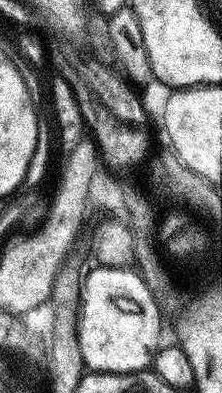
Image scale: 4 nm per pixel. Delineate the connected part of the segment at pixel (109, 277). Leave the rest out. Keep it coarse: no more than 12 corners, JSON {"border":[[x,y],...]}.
{"border":[[136,270],[83,279],[79,349],[93,373],[146,370],[161,311]]}

